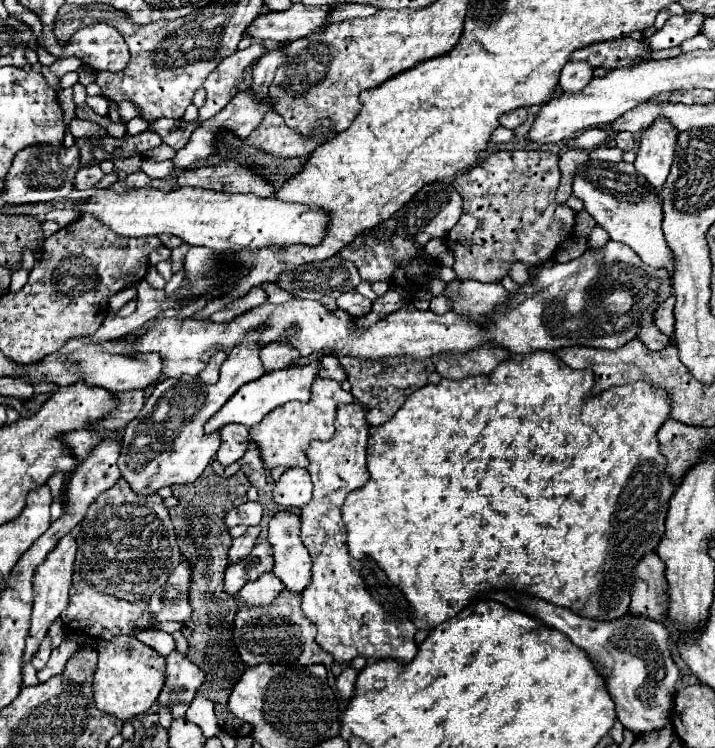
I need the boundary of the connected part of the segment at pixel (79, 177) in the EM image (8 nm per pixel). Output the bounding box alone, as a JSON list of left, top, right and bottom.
[74,166,102,190]

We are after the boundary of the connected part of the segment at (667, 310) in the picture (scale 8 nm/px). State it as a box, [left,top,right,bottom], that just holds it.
[654,298,674,334]

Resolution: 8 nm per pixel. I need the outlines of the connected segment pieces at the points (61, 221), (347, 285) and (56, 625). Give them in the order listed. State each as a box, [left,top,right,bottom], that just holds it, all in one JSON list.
[[46,208,80,228],[276,256,360,300],[48,618,66,648]]

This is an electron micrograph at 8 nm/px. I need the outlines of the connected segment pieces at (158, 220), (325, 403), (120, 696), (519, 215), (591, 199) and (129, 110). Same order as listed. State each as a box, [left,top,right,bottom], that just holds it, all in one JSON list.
[[80,188,330,250],[250,378,354,470],[94,636,164,722],[446,150,574,282],[572,160,674,276],[118,102,140,122]]

